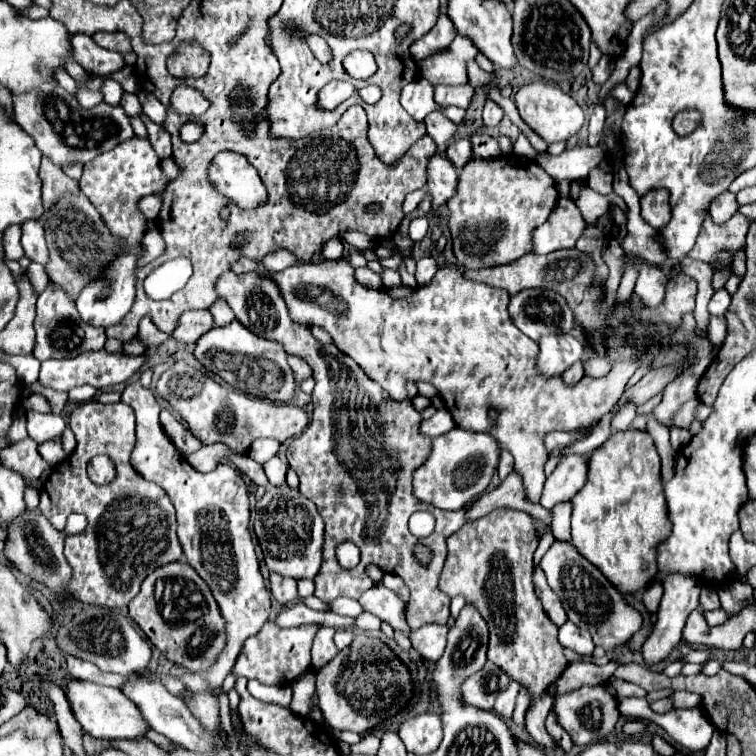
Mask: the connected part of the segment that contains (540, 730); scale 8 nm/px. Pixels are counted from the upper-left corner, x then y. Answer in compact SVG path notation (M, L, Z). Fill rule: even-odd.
M545 692L545 694L541 694L541 698L535 698L531 708L525 712L527 732L545 748L555 748L553 738L545 730L545 718L547 718L551 706L553 706L553 698Z

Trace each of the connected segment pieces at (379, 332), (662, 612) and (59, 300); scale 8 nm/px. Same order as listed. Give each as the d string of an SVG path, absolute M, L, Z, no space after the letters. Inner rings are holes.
M339 258L339 260L327 260L325 264L319 264L319 266L313 266L313 264L297 264L297 266L291 266L283 272L273 272L269 274L281 288L281 294L289 306L289 314L295 322L299 324L305 324L305 326L321 326L325 328L335 346L341 348L347 356L351 356L361 368L363 372L375 380L385 392L389 392L389 396L393 400L405 400L407 398L407 390L405 390L405 382L429 382L433 384L437 390L439 390L439 396L443 398L443 404L445 408L449 410L449 414L453 416L455 424L465 428L465 430L471 430L471 432L487 432L491 436L497 438L497 442L501 444L501 448L509 450L515 458L515 472L523 476L523 484L525 484L525 492L527 492L527 498L531 502L539 502L541 498L541 490L543 490L543 484L545 484L545 474L543 474L543 466L547 462L547 454L545 454L545 444L543 444L543 438L547 432L551 430L577 430L577 428L583 428L583 426L589 426L593 422L599 422L613 406L615 402L621 398L629 378L635 374L637 366L641 365L643 356L636 358L636 360L630 360L628 362L619 362L615 364L609 374L605 374L603 378L591 378L591 376L583 376L575 386L567 386L563 382L563 378L545 378L541 374L541 370L537 370L537 350L539 350L539 344L533 342L529 336L521 334L521 330L517 330L517 326L513 326L513 320L509 318L509 312L507 312L507 304L509 304L509 294L501 288L493 288L493 286L485 286L481 282L471 282L471 278L465 278L465 274L461 274L461 268L459 266L451 266L451 264L445 264L437 270L437 274L433 276L433 280L425 286L417 286L417 288L407 288L407 286L397 286L397 288L379 288L379 290L373 290L373 288L365 288L361 286L355 276L353 276L353 266L345 260L345 258ZM489 410L497 410L499 416L497 418L491 418L489 416Z
M665 574L661 584L663 584L663 598L657 610L657 622L653 634L643 644L643 658L649 666L663 662L669 656L669 652L681 642L685 620L695 608L699 608L699 590L703 586L701 582L697 582L697 578L693 578L693 574Z
M49 282L47 288L37 296L35 330L37 330L37 344L35 344L33 354L39 360L73 358L85 350L99 350L107 340L103 328L81 322L81 316L77 314L73 298L69 298L69 294L63 290L63 286L59 286L55 282Z

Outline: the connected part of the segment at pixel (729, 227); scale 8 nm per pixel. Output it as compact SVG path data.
M735 214L731 220L727 220L721 226L713 224L711 218L707 218L703 222L703 230L697 238L697 244L691 250L691 258L713 264L715 256L723 250L731 254L743 250L747 228L749 228L749 220L743 214Z

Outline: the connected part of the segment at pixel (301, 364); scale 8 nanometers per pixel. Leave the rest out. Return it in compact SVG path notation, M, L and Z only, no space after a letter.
M289 356L289 364L291 364L293 372L295 372L295 380L297 380L297 382L303 382L305 378L309 378L309 376L311 376L311 366L309 366L303 358Z

